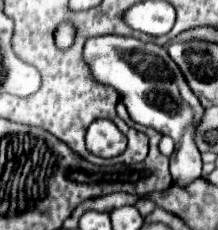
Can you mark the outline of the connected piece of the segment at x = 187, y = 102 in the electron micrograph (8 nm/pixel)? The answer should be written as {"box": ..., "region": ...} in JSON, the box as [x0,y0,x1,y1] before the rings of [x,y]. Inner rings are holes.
{"box":[82,34,202,186],"region":[[[108,34],[88,38],[82,58],[90,68],[94,82],[110,86],[118,92],[120,102],[126,106],[130,118],[136,124],[150,126],[160,134],[168,134],[174,140],[175,151],[170,156],[169,163],[174,184],[188,186],[192,180],[196,180],[202,174],[202,160],[192,140],[190,128],[194,128],[196,120],[200,120],[202,106],[196,94],[192,94],[192,90],[188,88],[184,76],[180,76],[180,70],[168,56],[166,48],[152,42],[142,42],[132,36]]]}

